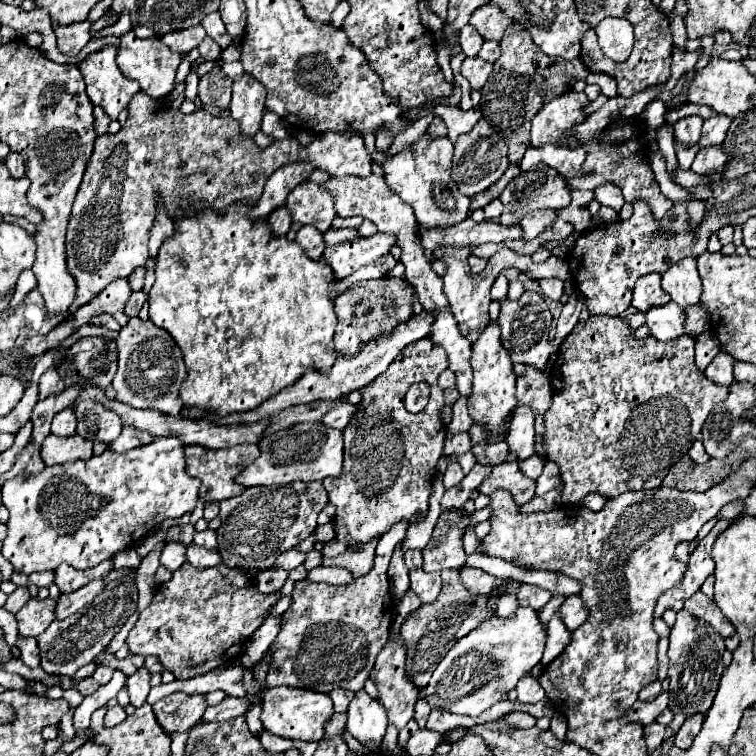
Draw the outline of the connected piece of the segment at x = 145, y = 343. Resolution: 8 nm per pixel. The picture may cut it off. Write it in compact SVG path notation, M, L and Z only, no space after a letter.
M129 318L129 322L119 330L115 342L119 354L119 368L113 378L117 400L135 408L153 408L167 416L177 416L183 408L179 388L187 370L175 340L165 330L155 328L151 320L143 322L141 318Z

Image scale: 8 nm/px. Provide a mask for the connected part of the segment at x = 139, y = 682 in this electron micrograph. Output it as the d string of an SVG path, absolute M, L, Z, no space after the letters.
M139 668L137 674L133 674L133 676L127 678L127 690L129 690L129 696L131 696L131 704L135 708L139 708L139 706L145 704L147 694L151 690L149 680L151 680L151 674L149 674L147 668Z

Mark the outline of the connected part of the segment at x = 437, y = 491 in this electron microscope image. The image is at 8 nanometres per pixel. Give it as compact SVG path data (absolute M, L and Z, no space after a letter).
M433 482L431 496L429 496L429 510L427 510L427 514L425 514L425 518L421 522L417 522L415 526L411 526L407 530L407 536L405 536L405 542L403 542L403 550L425 548L425 544L429 542L429 538L433 534L437 518L439 518L439 502L441 502L443 492L445 492L443 482Z

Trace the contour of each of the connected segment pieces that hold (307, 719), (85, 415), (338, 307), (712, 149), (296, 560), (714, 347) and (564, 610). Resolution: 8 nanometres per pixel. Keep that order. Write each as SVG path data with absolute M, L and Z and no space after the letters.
M291 686L269 688L263 694L261 706L263 706L261 722L267 732L281 738L303 740L303 742L319 742L325 734L325 722L333 716L333 704L327 694L317 694L313 690L301 690Z
M83 400L75 408L77 434L93 440L111 444L121 434L121 418L111 408L105 408L97 400Z
M403 278L369 280L361 288L343 292L335 302L335 314L339 320L335 330L337 352L349 352L349 356L353 356L361 342L371 340L371 336L379 336L381 332L389 332L389 328L395 328L397 324L409 320L409 316L413 316L413 292L413 286Z
M709 146L709 148L701 148L691 170L695 174L705 174L713 168L721 168L727 162L727 154L721 150L721 146Z
M289 550L289 552L283 552L279 558L277 558L277 564L275 568L285 568L285 570L293 570L297 568L299 564L303 564L307 558L305 552L299 552L299 550Z
M709 332L699 334L695 340L697 340L697 344L695 344L695 364L697 364L697 368L705 370L705 368L709 366L709 362L719 354L721 344L719 344L719 340L717 340L713 334L709 334Z
M569 596L561 604L561 608L557 612L563 616L563 620L565 620L569 630L579 628L587 620L587 616L589 616L589 610L585 608L585 604L583 604L583 600L579 596Z

